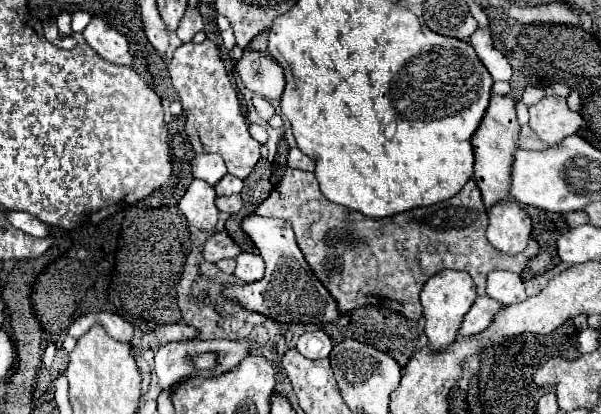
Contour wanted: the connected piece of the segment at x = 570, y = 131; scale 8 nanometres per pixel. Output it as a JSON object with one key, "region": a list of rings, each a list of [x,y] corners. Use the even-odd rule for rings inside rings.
{"region":[[[544,97],[538,105],[530,107],[530,127],[548,145],[558,145],[562,139],[574,135],[582,125],[582,117],[566,105],[564,97]]]}

